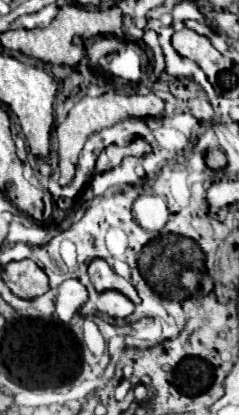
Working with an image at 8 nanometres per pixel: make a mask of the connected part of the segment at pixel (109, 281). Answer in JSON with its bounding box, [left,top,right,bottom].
[88,259,140,303]

